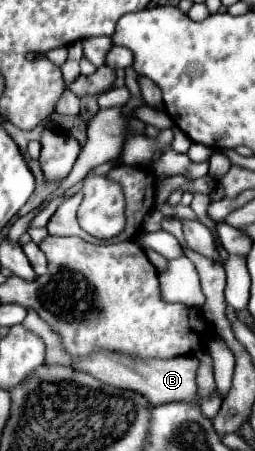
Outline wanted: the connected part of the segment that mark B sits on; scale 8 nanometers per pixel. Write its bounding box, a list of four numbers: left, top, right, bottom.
[22,309,222,419]

